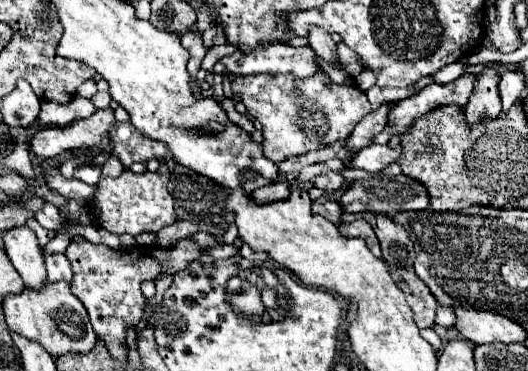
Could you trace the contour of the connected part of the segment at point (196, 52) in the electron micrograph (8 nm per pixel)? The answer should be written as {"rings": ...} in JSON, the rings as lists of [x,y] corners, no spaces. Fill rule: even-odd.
{"rings":[[[188,31],[182,35],[182,45],[184,49],[188,49],[190,53],[190,59],[188,59],[188,73],[194,77],[200,69],[200,61],[204,59],[206,55],[206,47],[204,47],[204,41],[202,41],[202,35],[198,31]]]}

